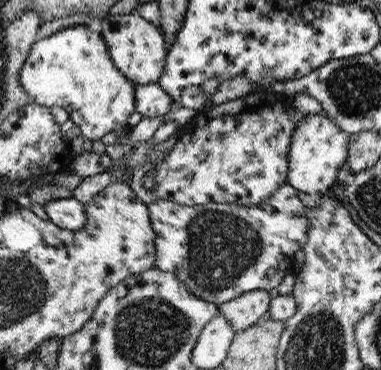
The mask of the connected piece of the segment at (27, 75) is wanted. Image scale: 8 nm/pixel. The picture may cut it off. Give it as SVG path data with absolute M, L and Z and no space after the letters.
M71 25L33 46L28 61L21 68L20 82L32 101L41 106L61 107L69 114L69 119L81 129L84 139L101 140L110 132L128 126L127 120L136 112L136 86L120 72L112 60L104 34L94 25Z

